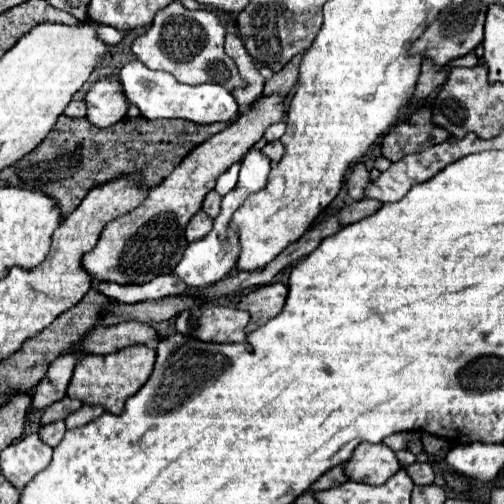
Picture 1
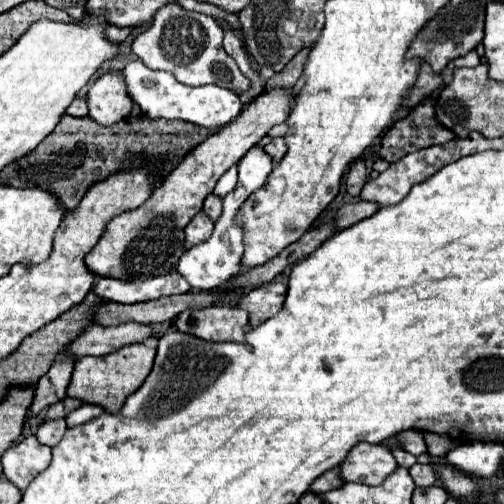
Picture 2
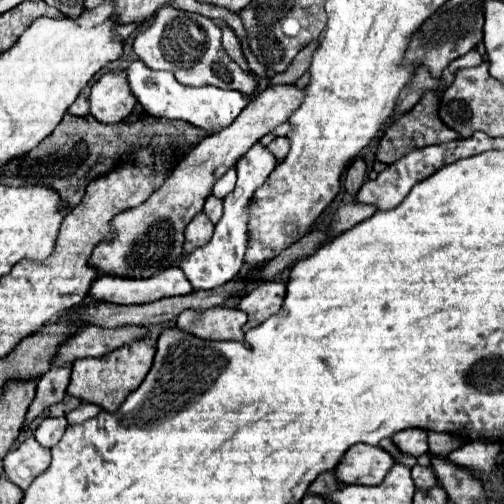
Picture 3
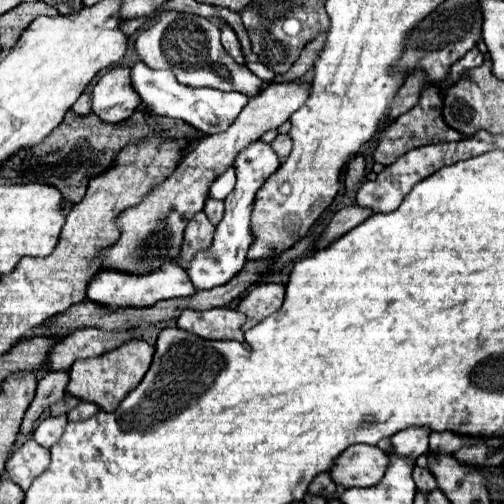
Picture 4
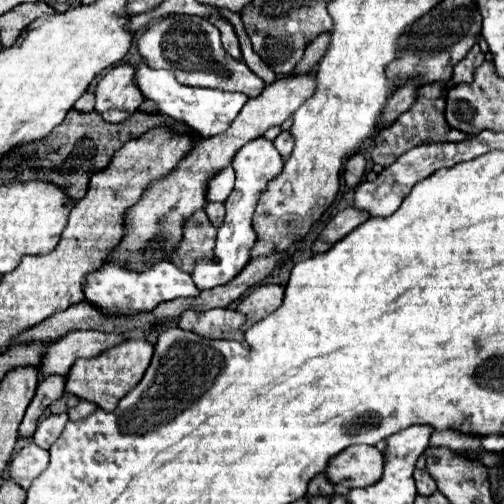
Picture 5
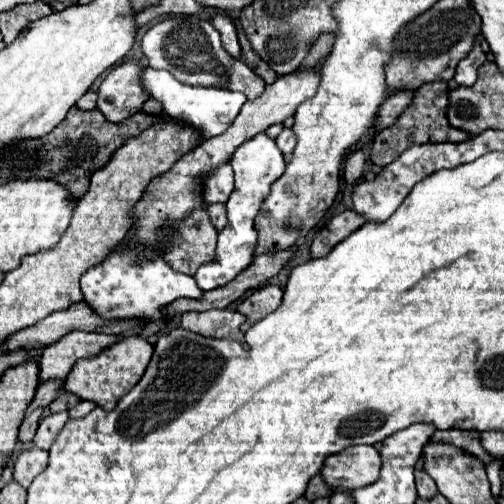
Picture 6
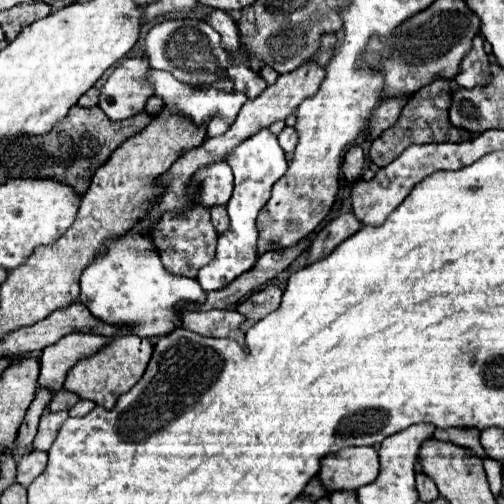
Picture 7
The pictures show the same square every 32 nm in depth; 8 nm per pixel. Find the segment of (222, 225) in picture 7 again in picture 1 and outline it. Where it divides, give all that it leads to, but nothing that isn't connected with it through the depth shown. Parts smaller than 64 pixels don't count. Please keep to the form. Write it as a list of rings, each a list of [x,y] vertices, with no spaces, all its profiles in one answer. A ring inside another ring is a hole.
[[[212,190],[212,192],[208,192],[208,196],[204,198],[202,210],[204,210],[210,218],[216,218],[216,216],[220,214],[220,202],[222,202],[222,198]]]

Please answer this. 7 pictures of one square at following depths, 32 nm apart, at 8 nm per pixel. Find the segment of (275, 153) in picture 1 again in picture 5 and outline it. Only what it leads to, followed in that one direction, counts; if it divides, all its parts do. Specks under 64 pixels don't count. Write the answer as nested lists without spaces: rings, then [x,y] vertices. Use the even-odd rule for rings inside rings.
[[[280,132],[280,136],[274,140],[274,144],[276,144],[276,148],[280,150],[282,158],[288,160],[288,158],[290,158],[290,152],[292,152],[292,148],[294,148],[294,138],[292,138],[292,134],[290,134],[290,132]]]

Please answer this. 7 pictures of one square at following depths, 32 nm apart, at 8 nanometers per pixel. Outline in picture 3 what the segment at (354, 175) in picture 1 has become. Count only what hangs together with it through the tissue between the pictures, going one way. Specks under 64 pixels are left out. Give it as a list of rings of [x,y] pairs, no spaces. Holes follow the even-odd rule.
[[[356,158],[346,170],[346,180],[344,180],[346,192],[356,194],[364,182],[366,182],[366,164],[362,158]]]

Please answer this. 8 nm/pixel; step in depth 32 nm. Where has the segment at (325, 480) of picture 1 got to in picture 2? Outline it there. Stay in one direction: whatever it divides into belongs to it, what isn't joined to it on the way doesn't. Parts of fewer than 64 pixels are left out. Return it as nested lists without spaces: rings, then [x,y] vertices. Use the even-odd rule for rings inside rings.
[[[332,468],[332,470],[324,472],[322,476],[318,476],[316,482],[312,482],[310,492],[312,492],[312,494],[326,494],[326,492],[330,492],[330,490],[340,488],[344,482],[342,482],[342,478],[340,478],[338,474],[340,474],[338,468]]]

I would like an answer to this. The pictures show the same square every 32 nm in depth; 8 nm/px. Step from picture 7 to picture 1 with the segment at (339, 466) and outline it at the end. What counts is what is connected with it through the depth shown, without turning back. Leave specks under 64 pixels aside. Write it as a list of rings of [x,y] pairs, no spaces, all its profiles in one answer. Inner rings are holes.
[[[362,442],[352,452],[350,460],[344,464],[344,474],[348,480],[366,482],[370,486],[384,484],[392,474],[400,470],[400,462],[386,444]]]

